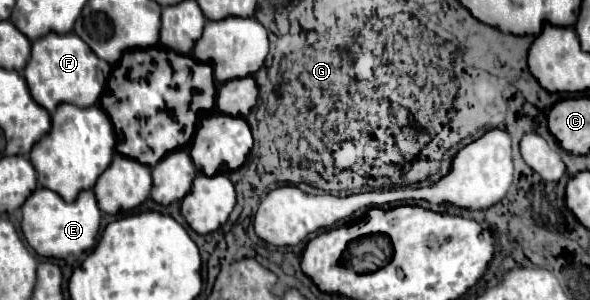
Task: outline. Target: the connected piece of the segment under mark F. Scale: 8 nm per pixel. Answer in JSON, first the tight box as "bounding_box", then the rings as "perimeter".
{"bounding_box":[24,32,110,112],"perimeter":[[[50,32],[38,40],[32,42],[32,56],[24,68],[24,78],[30,88],[30,96],[46,108],[48,112],[54,112],[54,108],[62,102],[78,104],[78,106],[94,106],[100,96],[102,88],[106,86],[106,80],[110,78],[110,64],[106,64],[102,58],[94,56],[90,52],[88,44],[70,34],[56,34]]]}

